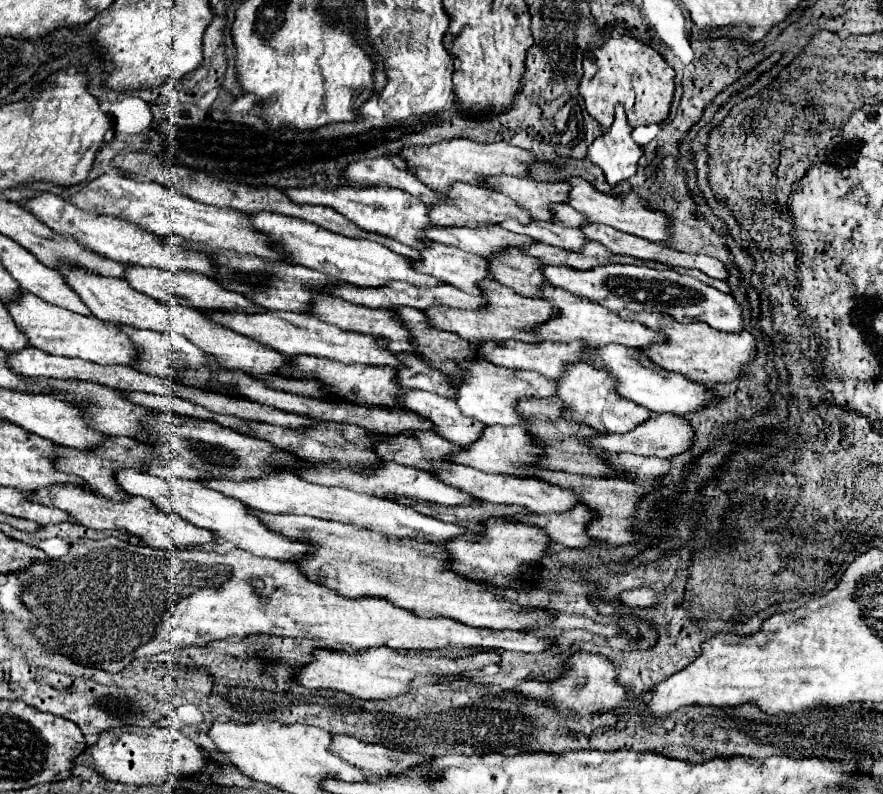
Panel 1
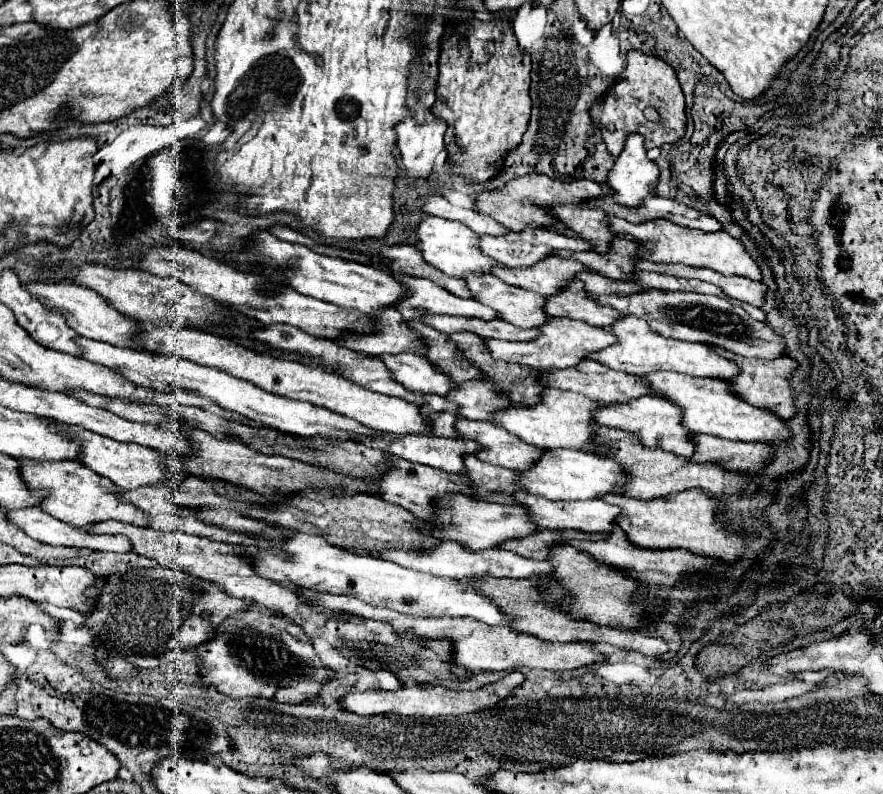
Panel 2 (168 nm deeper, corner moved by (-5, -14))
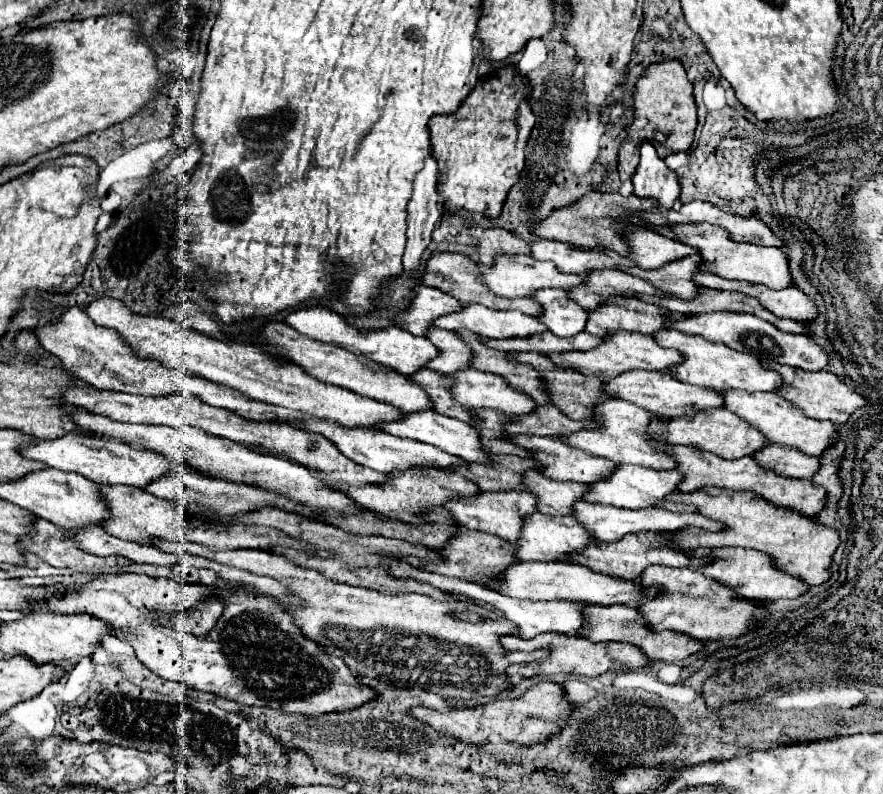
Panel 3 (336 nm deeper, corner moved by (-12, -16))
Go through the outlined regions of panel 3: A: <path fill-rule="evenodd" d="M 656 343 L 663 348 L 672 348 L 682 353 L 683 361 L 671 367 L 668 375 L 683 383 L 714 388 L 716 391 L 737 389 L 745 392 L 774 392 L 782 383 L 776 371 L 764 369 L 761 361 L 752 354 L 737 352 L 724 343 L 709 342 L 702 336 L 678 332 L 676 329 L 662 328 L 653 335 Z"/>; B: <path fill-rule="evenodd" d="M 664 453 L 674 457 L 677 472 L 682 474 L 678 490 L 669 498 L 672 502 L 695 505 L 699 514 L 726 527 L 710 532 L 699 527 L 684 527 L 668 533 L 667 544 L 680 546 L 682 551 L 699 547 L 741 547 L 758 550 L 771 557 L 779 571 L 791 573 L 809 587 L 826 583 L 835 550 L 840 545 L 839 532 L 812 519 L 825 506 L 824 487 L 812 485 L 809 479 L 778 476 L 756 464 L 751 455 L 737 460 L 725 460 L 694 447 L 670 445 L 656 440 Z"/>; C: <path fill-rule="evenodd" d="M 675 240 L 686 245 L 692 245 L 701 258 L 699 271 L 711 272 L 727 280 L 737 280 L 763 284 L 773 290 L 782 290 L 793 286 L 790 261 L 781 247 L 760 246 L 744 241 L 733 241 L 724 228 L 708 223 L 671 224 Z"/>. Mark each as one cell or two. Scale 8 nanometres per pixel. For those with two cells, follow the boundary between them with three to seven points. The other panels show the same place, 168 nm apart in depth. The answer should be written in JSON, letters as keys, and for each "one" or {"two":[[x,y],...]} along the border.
{"A":"one","B":{"two":[[678,491],[690,492],[707,485],[750,490],[779,507],[795,509],[811,518]]},"C":"one"}

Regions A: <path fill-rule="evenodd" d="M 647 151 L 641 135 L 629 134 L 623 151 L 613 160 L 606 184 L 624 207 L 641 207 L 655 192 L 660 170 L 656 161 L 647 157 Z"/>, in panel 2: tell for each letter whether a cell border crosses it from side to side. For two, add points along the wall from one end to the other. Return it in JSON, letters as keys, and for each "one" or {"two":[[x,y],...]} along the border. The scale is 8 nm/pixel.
{"A":"one"}

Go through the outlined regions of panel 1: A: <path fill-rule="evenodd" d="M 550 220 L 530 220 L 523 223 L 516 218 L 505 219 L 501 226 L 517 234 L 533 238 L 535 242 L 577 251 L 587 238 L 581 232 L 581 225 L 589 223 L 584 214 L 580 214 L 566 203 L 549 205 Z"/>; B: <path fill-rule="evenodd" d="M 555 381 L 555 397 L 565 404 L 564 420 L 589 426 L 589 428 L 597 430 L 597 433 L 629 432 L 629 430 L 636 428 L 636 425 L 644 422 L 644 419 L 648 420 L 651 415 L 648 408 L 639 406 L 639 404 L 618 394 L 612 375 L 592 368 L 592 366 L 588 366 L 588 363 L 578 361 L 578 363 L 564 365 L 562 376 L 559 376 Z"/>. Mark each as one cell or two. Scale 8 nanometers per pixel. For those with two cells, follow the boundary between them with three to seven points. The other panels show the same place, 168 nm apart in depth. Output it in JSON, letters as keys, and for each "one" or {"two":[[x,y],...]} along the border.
{"A":"one","B":"one"}

